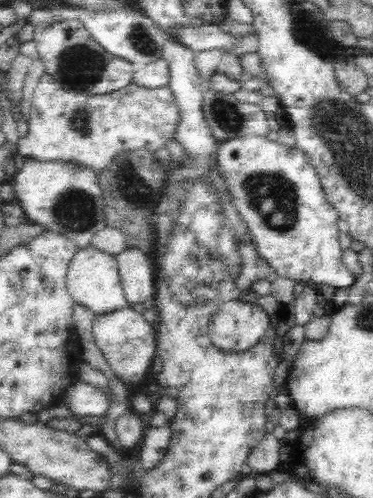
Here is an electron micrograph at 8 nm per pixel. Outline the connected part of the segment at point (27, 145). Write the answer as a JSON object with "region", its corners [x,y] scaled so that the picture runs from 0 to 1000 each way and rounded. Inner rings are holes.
{"region":[[[118,149],[80,199],[72,261],[51,275],[46,299],[75,317],[198,321],[273,343],[319,299],[386,295],[408,305],[464,275],[472,209],[448,171],[370,175],[349,169],[290,191],[236,191],[177,181]]]}

